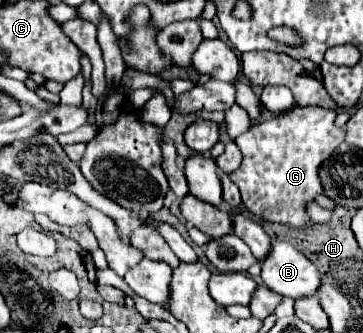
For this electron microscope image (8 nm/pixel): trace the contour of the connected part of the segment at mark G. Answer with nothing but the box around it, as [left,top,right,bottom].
[230,106,344,228]

